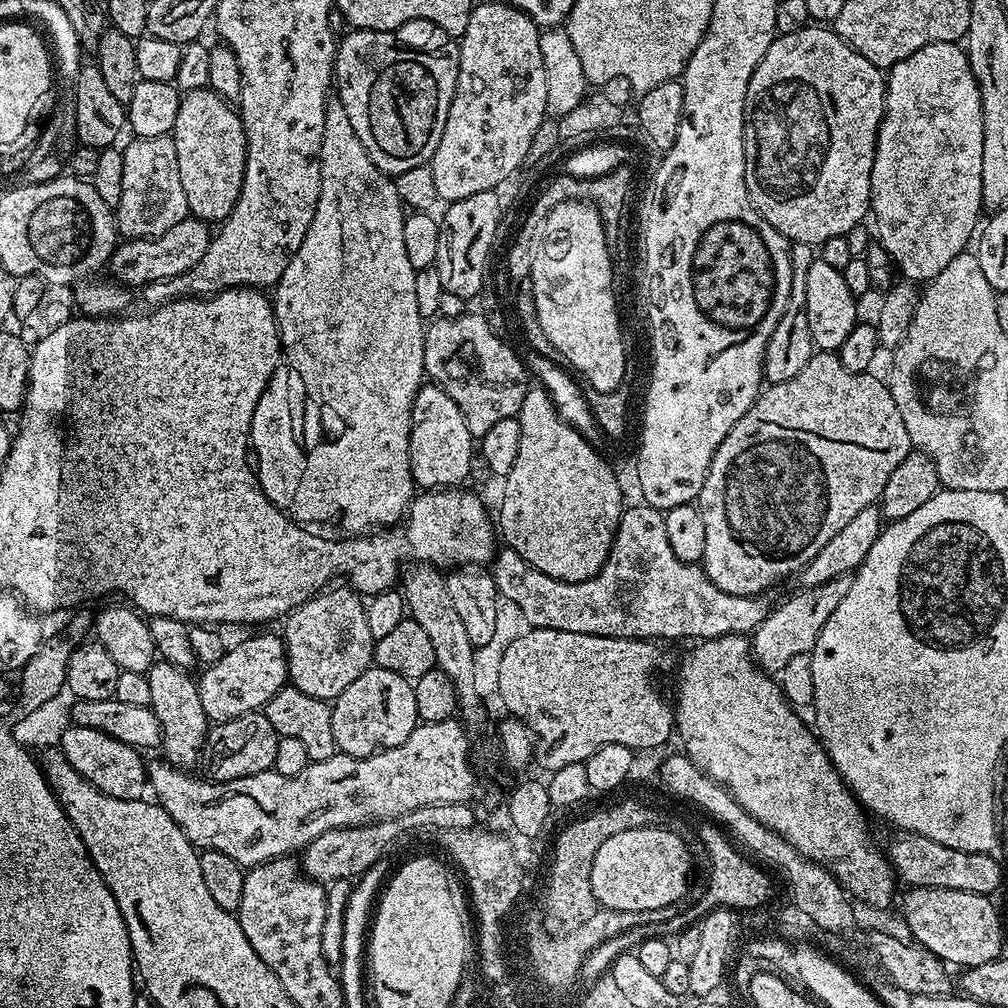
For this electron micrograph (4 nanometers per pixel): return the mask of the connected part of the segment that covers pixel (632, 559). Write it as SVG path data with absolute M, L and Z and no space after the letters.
M637 502L633 508L632 505L625 507L618 522L612 549L608 551L608 557L600 567L599 574L579 582L550 578L550 574L542 574L542 570L527 564L512 548L501 547L490 566L496 591L524 615L525 625L533 628L553 628L578 634L653 642L688 639L699 642L729 634L743 636L755 632L756 627L767 618L770 604L760 596L726 594L726 590L718 590L718 586L710 582L699 563L687 564L676 558L669 539L666 538L664 515L659 508L651 508L643 502Z

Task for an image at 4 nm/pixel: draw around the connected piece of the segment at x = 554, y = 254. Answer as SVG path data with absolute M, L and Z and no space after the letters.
M564 202L554 206L544 219L542 243L535 249L530 264L530 279L538 322L542 322L546 338L550 338L550 342L554 342L554 346L570 358L577 373L580 371L588 379L587 387L614 392L624 380L624 336L620 333L620 316L616 313L616 296L612 293L614 258L608 253L608 243L603 234L602 218L594 206L582 202Z

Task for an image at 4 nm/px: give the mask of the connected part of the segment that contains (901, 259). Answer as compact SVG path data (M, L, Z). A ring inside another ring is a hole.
M930 42L922 46L922 50L914 50L910 58L902 58L893 68L887 69L884 85L884 117L876 135L874 150L874 166L870 174L870 190L872 191L871 215L876 215L876 232L878 243L890 254L893 265L898 269L905 281L927 282L949 264L950 258L965 251L969 247L968 239L977 231L976 219L982 213L982 102L980 91L976 85L974 74L970 70L968 53L956 42Z

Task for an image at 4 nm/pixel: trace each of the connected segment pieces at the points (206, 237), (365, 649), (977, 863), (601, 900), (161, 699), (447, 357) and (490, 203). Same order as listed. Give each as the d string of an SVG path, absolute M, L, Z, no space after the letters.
M190 214L182 222L170 226L170 230L166 230L166 234L161 236L146 240L125 239L120 242L124 244L117 243L112 249L106 268L116 283L132 290L140 290L145 284L169 280L178 274L186 274L186 270L194 270L194 266L198 266L198 261L202 259L202 254L206 254L206 246L210 246L213 235L209 221L200 220Z
M336 587L311 596L288 613L282 631L290 683L302 694L310 694L310 698L329 702L335 701L354 678L373 667L374 641L370 626L366 626L365 601L351 587Z
M913 832L895 833L896 837L886 847L892 870L908 888L933 888L934 890L966 890L970 894L992 896L1002 882L1002 868L995 855L984 852L967 852L930 842Z
M668 826L639 828L608 835L606 842L598 846L598 854L594 854L594 866L590 870L590 886L599 907L610 910L658 910L681 903L680 899L688 892L688 875L694 872L694 861L679 831L671 832L670 829Z
M157 659L146 673L150 682L152 713L160 723L160 742L163 759L175 768L195 769L204 750L204 741L208 738L210 721L206 710L202 710L200 685L191 671L174 666L170 662Z
M465 314L433 319L424 334L427 379L447 390L458 410L462 410L466 430L473 438L486 434L484 420L492 420L492 426L498 426L498 422L519 417L522 398L526 398L530 387L523 362L496 332L499 331L483 316Z
M495 191L470 194L470 198L451 201L439 221L438 254L435 268L446 292L456 294L465 301L479 297L485 291L484 275L488 272L488 255L492 243L498 240L500 226L500 197Z

